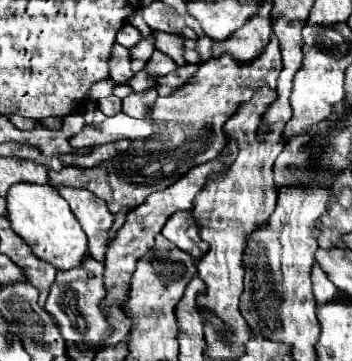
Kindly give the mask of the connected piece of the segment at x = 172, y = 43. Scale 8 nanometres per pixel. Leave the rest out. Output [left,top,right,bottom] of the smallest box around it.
[152,31,186,67]

